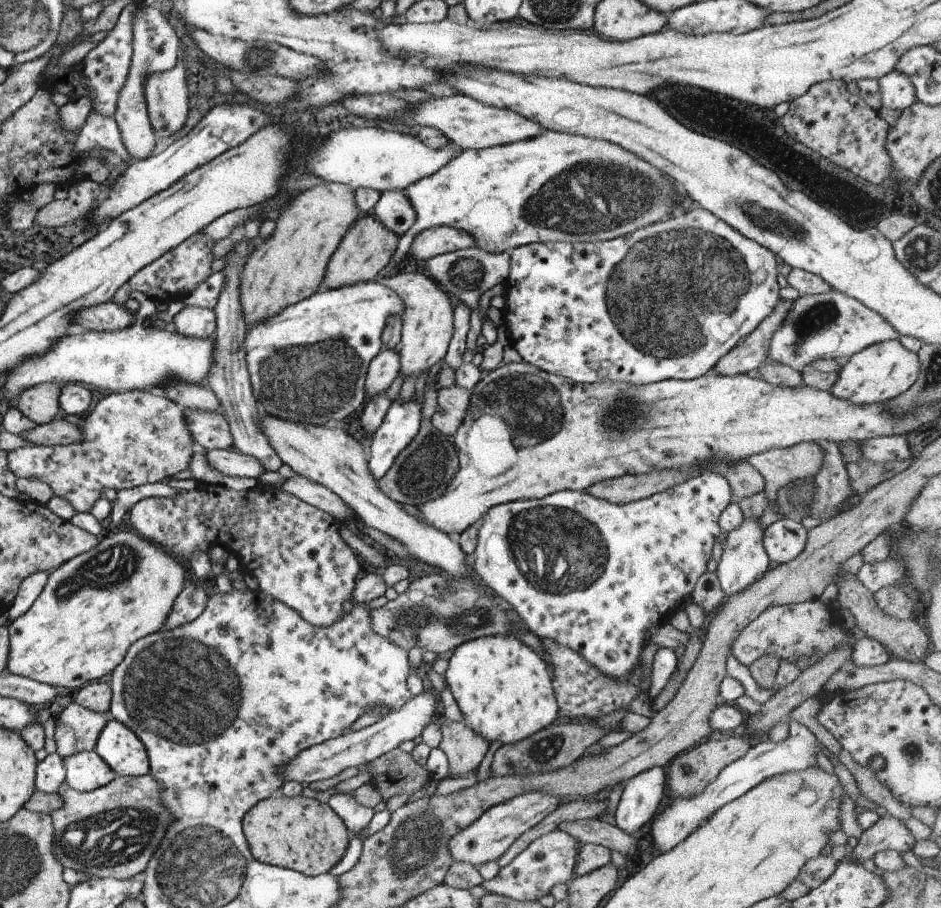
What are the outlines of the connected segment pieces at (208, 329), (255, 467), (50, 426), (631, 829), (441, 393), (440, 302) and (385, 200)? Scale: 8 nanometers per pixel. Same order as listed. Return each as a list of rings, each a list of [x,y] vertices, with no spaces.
[[[186,305],[176,316],[171,328],[188,337],[210,337],[217,328],[217,317],[212,309]]]
[[[232,448],[213,449],[206,452],[206,454],[207,460],[213,469],[227,476],[257,479],[266,472],[260,460],[251,455],[241,454]]]
[[[62,418],[50,423],[37,425],[32,430],[22,432],[21,438],[32,445],[70,445],[81,441],[80,425],[70,424]]]
[[[655,767],[624,783],[624,792],[614,816],[616,827],[631,835],[656,816],[664,796],[667,769]]]
[[[457,384],[449,388],[438,388],[437,410],[432,416],[432,425],[446,436],[454,436],[462,427],[471,392]]]
[[[404,272],[390,278],[382,275],[374,280],[379,284],[392,288],[405,303],[405,312],[402,318],[401,343],[399,355],[399,375],[404,380],[410,376],[418,377],[428,373],[438,362],[445,360],[453,336],[453,307],[441,287],[430,278],[418,272]]]
[[[385,191],[373,209],[374,218],[386,229],[400,237],[414,224],[416,214],[402,191]]]

